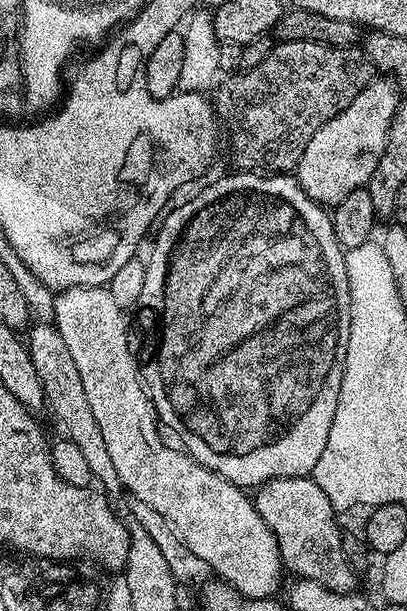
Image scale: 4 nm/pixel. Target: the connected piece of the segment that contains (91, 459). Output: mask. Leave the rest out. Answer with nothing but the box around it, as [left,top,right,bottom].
[26,322,120,493]

